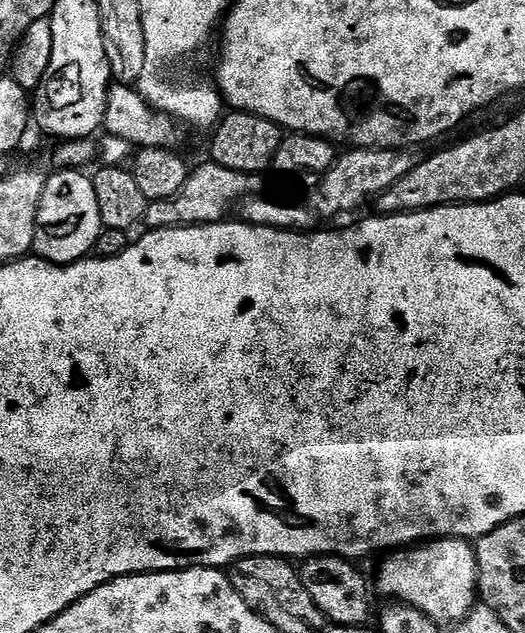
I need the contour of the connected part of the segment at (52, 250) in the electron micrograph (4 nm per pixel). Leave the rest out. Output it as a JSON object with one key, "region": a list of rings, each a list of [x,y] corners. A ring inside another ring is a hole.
{"region":[[[56,170],[53,173],[44,181],[32,247],[35,255],[51,264],[75,264],[91,253],[95,240],[101,234],[98,198],[94,198],[91,175],[80,170]]]}

